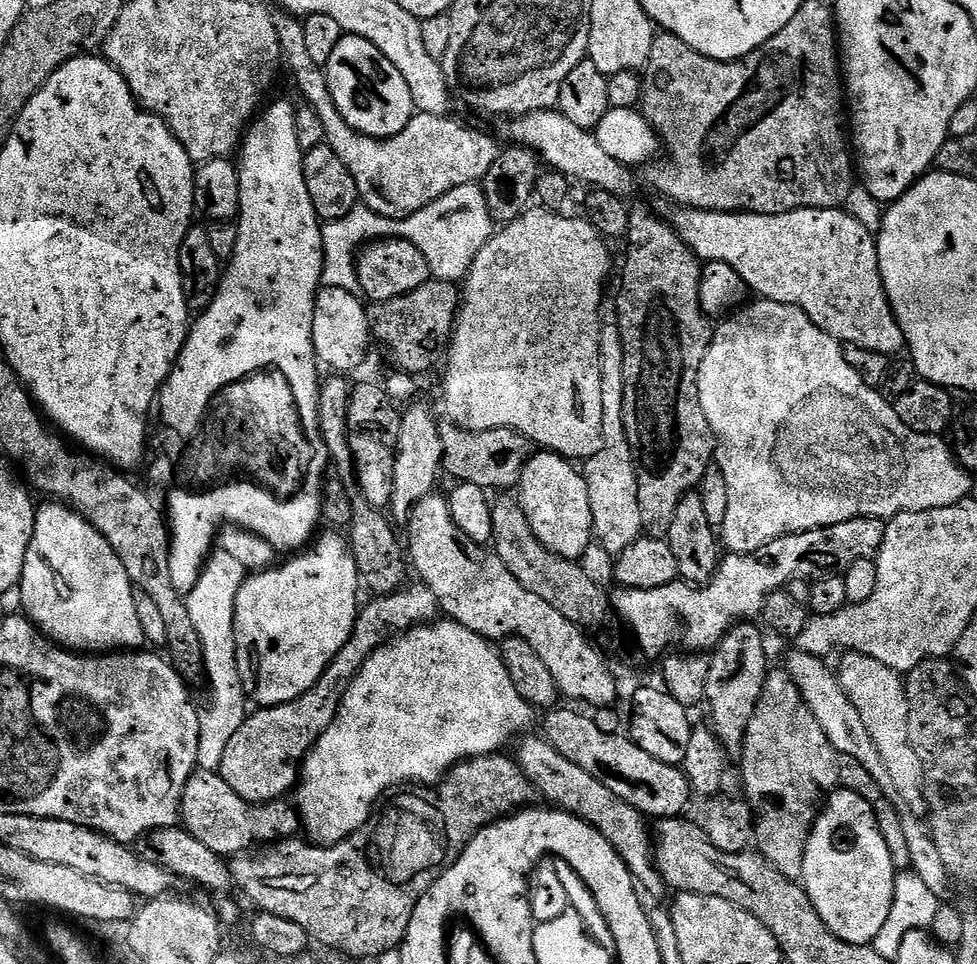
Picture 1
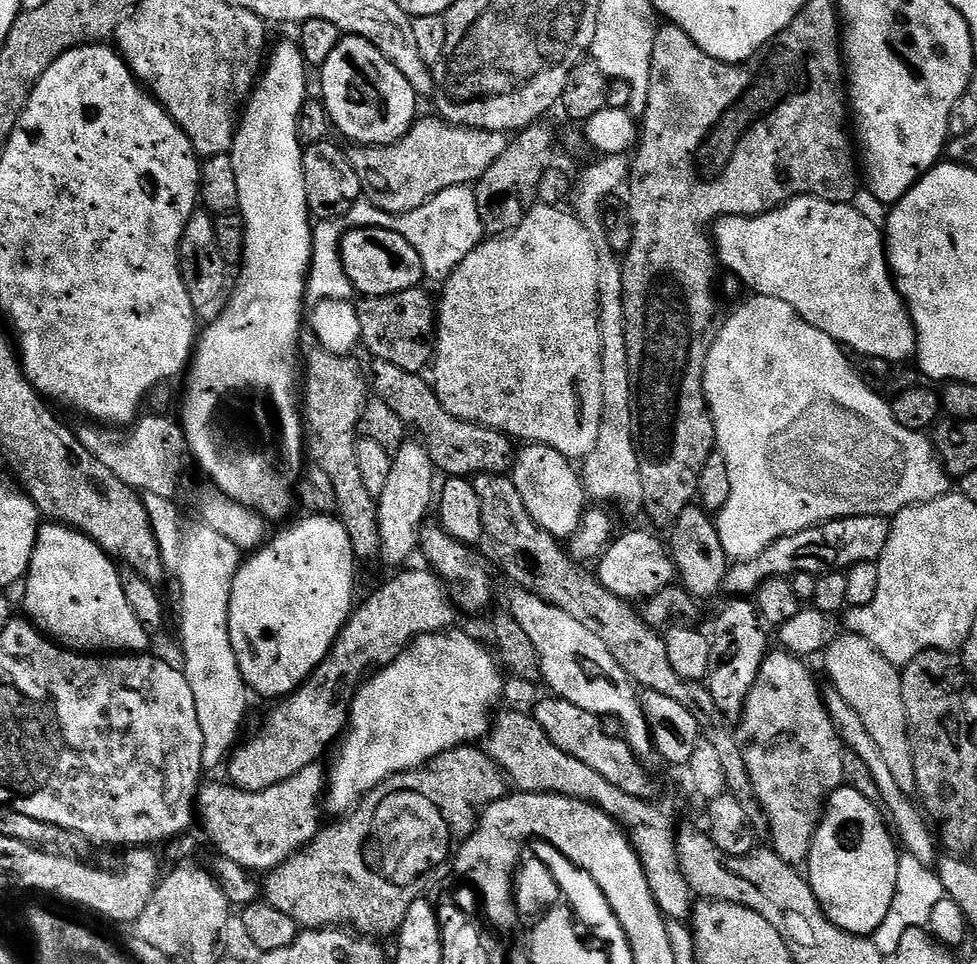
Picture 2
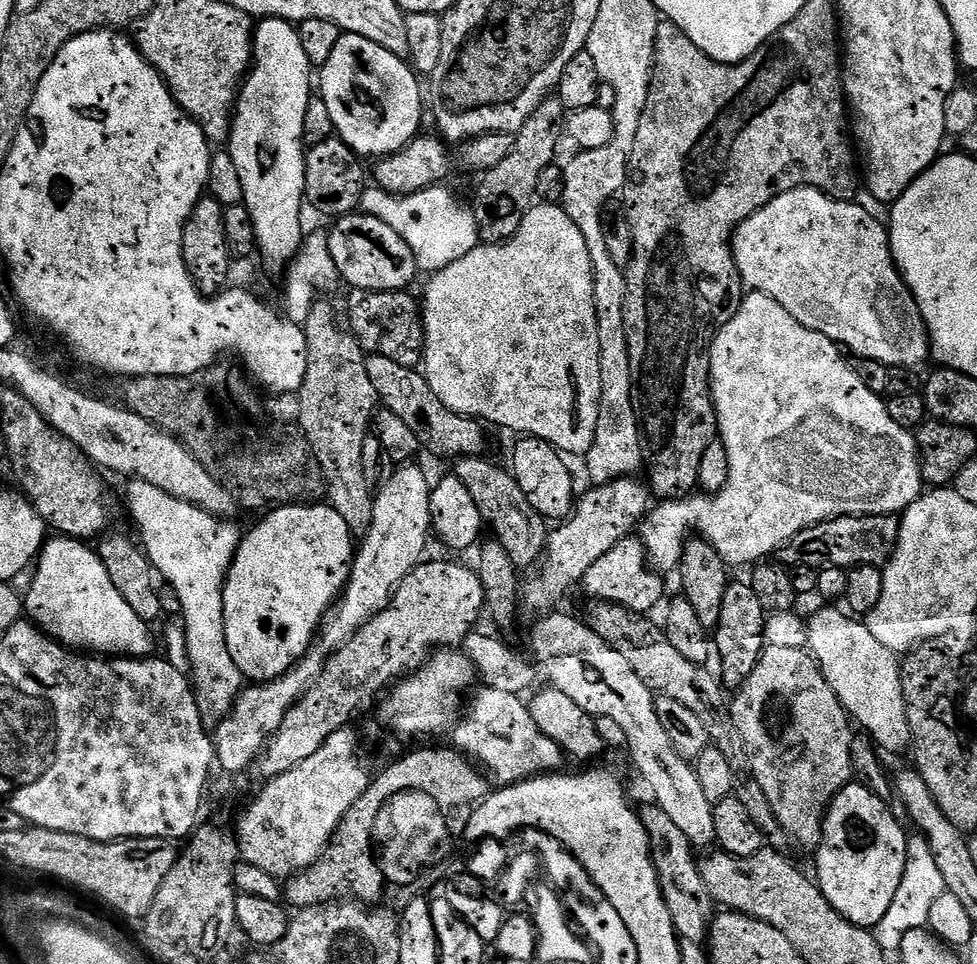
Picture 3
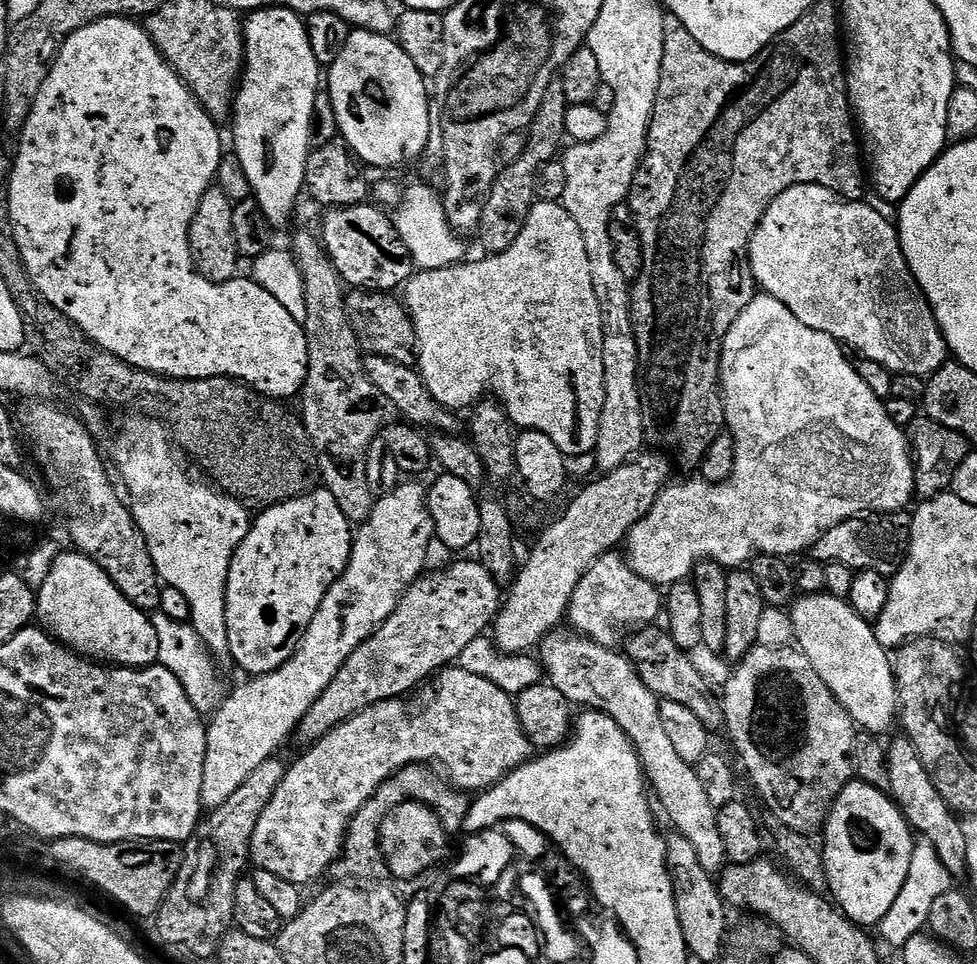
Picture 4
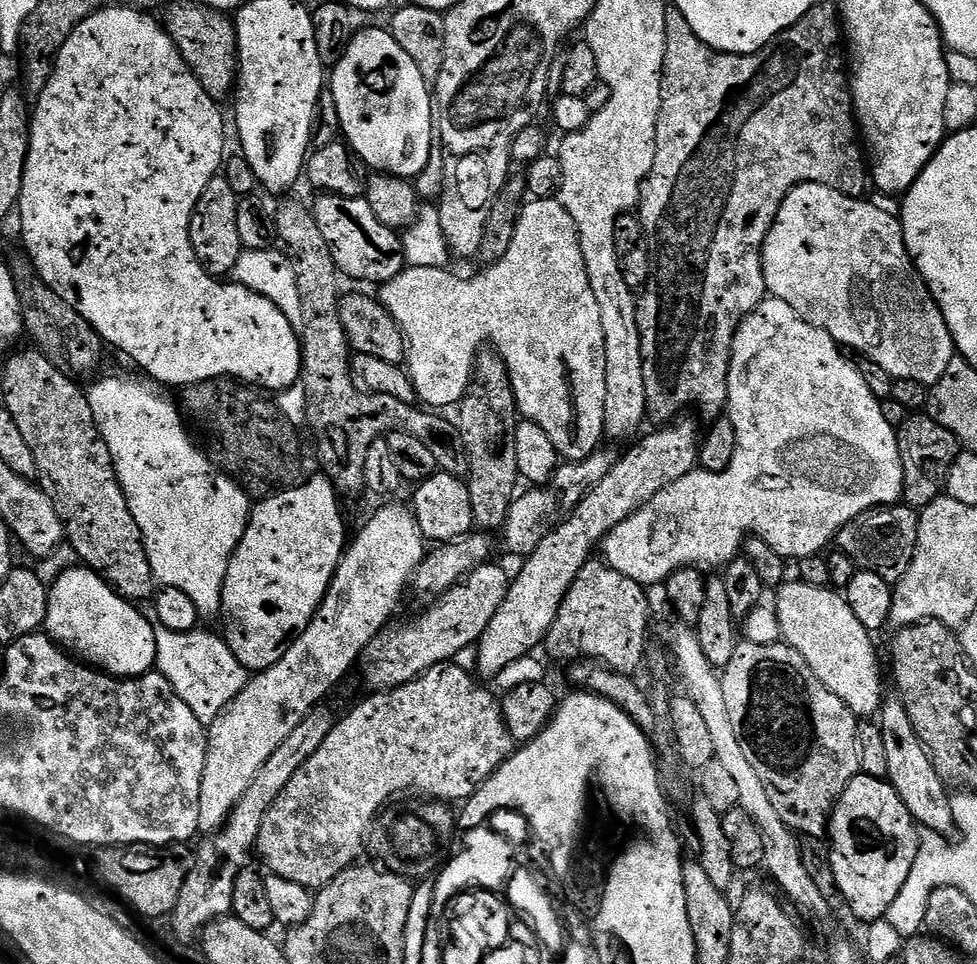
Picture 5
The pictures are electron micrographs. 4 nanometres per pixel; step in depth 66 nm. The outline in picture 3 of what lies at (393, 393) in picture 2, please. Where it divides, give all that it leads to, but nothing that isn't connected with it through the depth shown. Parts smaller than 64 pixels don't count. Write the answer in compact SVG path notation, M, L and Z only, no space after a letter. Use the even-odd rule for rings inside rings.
M369 355L366 359L366 374L370 374L370 383L378 397L379 403L388 408L418 437L421 449L425 453L433 452L436 456L483 456L488 452L488 436L485 425L470 416L463 416L438 402L438 394L430 390L430 382L423 371L406 366L398 366L398 362L390 362L390 358Z

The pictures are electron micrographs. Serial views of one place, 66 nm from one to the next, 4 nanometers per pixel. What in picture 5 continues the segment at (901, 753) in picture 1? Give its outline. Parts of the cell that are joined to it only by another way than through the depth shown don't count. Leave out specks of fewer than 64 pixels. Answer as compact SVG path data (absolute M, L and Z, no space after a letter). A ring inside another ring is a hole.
M785 582L780 585L775 596L774 607L783 643L798 650L798 654L806 658L810 670L818 674L818 682L838 694L838 698L842 698L842 702L846 702L848 709L858 718L875 717L886 699L884 684L880 681L880 668L876 665L876 648L872 645L873 637L862 626L862 622L854 618L854 610L850 610L843 595L831 587L819 588L799 582Z

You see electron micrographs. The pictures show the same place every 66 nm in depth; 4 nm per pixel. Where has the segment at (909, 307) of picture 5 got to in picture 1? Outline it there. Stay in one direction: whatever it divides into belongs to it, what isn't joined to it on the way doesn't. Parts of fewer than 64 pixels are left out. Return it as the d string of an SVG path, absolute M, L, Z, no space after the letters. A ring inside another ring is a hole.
M676 206L671 210L673 211L672 217L670 217L672 229L680 235L682 242L686 242L688 249L690 249L701 262L713 260L714 262L726 262L726 266L734 266L734 270L738 270L740 277L747 282L749 289L751 289L757 297L765 300L773 300L774 302L782 302L790 306L798 306L822 331L833 336L835 340L840 341L841 345L857 344L866 350L880 352L889 358L895 357L897 354L905 351L904 331L898 322L898 318L894 314L894 310L890 306L890 298L886 294L884 283L880 277L876 236L870 230L866 230L866 226L862 226L862 222L858 222L858 218L851 216L843 207L799 208L793 212L783 212L777 216L760 216L756 212L745 211L707 212L701 208L685 208L683 206Z

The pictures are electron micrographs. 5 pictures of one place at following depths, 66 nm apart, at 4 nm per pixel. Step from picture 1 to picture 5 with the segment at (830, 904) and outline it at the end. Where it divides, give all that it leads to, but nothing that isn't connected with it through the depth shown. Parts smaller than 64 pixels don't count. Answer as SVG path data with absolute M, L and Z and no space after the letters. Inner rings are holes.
M863 774L855 776L832 811L832 822L828 825L826 836L830 866L834 866L834 879L838 882L838 890L842 890L857 921L885 919L894 898L898 898L898 890L902 890L906 878L910 878L910 870L914 870L914 858L918 858L920 849L920 828L912 819L910 810L906 810L902 798L898 798L898 790L894 790L894 786L887 779L879 780Z

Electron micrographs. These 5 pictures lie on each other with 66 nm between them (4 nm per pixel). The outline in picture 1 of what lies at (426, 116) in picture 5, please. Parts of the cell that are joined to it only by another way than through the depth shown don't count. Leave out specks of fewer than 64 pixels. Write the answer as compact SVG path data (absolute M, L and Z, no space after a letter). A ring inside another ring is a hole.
M344 35L334 54L330 54L326 71L334 106L338 106L338 114L342 114L354 130L367 136L387 138L398 134L411 122L416 104L410 86L406 86L406 78L402 78L398 66L366 38Z

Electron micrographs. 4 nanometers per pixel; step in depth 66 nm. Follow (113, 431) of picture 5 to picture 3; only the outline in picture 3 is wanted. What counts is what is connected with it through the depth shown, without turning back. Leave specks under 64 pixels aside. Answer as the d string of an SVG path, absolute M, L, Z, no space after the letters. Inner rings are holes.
M132 480L128 488L128 508L132 511L132 520L140 531L139 539L142 547L152 561L153 569L166 579L167 587L173 588L178 594L182 627L188 643L188 663L190 680L194 685L196 701L204 727L215 730L223 724L224 719L232 713L236 699L240 697L246 681L244 675L234 666L234 658L230 658L230 650L226 646L226 630L224 629L224 583L228 581L228 571L232 560L236 557L236 549L240 547L242 532L232 525L228 518L213 516L211 512L179 500L166 490L154 486L145 480Z

